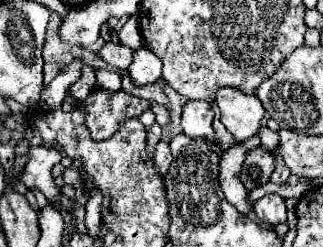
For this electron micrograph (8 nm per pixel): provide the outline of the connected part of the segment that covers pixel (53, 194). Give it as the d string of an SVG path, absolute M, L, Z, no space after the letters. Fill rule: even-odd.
M30 147L28 153L26 153L28 161L26 161L26 167L20 175L20 181L26 183L28 187L36 187L40 189L52 203L56 199L60 199L62 207L66 207L68 211L72 209L72 201L66 199L60 189L54 185L54 179L52 179L52 173L50 169L60 161L60 153L58 149L46 149L46 147Z

